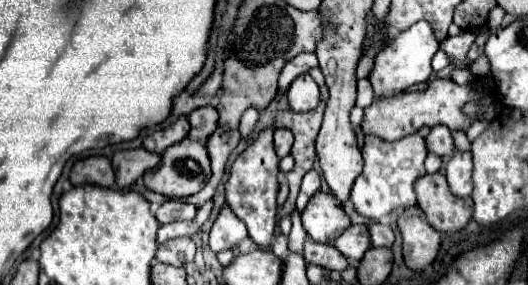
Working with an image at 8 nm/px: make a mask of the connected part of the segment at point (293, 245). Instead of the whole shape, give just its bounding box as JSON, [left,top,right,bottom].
[289,211,307,253]

